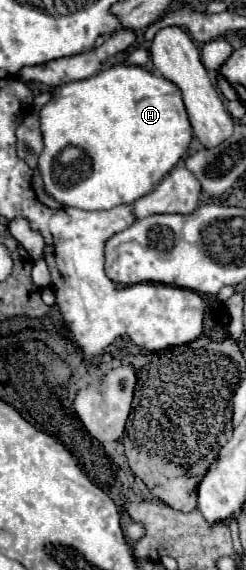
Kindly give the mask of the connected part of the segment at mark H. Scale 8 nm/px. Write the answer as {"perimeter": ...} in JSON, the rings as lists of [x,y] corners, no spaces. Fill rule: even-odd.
{"perimeter":[[[125,64],[55,88],[53,98],[41,108],[41,132],[45,148],[39,156],[39,168],[45,190],[57,202],[79,210],[111,210],[119,204],[135,202],[153,190],[191,144],[191,124],[181,100],[181,90],[163,76]]]}

